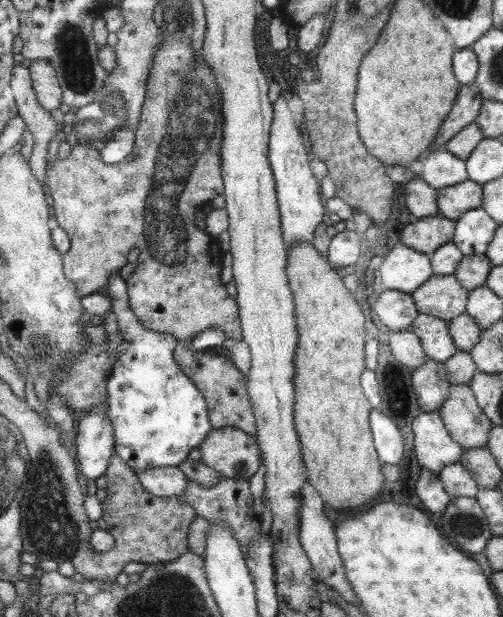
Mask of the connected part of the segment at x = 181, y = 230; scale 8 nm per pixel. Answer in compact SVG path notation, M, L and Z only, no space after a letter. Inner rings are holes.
M174 22L162 37L151 62L145 101L141 108L139 125L135 130L133 161L124 160L122 164L113 165L104 162L103 154L98 149L88 146L85 142L74 143L71 155L66 160L57 159L47 165L45 184L49 197L52 198L57 225L66 232L71 241L71 247L63 257L64 274L80 288L80 296L102 292L110 276L124 270L130 250L138 248L138 266L127 281L129 305L134 314L145 327L150 327L150 330L172 334L179 340L179 345L175 348L176 362L207 399L211 426L216 429L234 427L256 437L255 411L253 406L250 406L246 382L240 370L232 364L232 360L218 356L218 352L196 352L190 348L190 343L196 336L210 327L221 328L228 340L243 339L243 330L240 330L238 320L238 306L226 291L226 287L222 286L220 270L214 268L214 260L220 260L222 249L218 246L202 246L202 254L188 252L190 238L200 238L208 242L212 240L206 234L190 236L190 230L195 225L195 213L201 206L218 196L223 196L225 190L220 166L224 123L222 94L215 74L212 74L211 67L203 61L201 52L195 52L191 38L184 34L183 27ZM192 256L196 256L196 260L194 264L192 260L188 264L188 257Z

